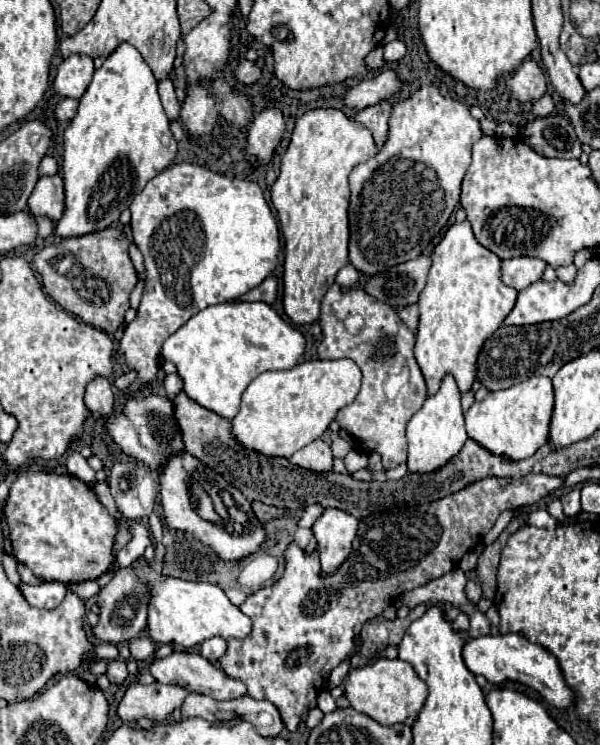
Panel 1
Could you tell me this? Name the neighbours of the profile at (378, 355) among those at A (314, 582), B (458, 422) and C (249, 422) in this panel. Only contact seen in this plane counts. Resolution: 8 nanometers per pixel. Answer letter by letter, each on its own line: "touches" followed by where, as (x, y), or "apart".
A: apart
B: touches (406, 427)
C: touches (361, 377)

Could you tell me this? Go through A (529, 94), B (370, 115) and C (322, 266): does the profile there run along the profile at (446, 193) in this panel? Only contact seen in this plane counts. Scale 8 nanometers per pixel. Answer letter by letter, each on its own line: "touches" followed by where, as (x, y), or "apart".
A: apart
B: touches (388, 127)
C: touches (349, 202)

